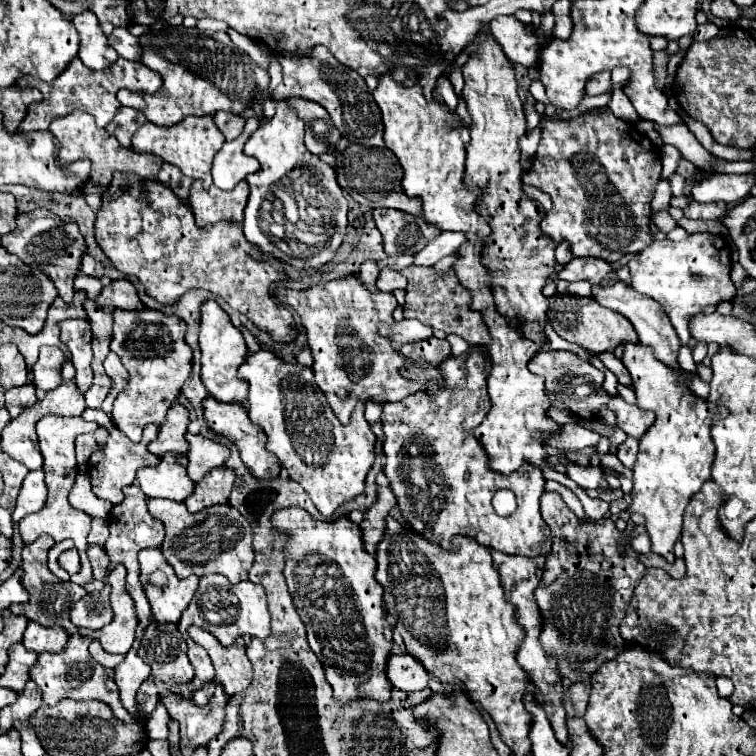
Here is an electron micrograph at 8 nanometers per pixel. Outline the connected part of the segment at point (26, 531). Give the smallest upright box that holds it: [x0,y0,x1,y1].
[20,415,98,557]

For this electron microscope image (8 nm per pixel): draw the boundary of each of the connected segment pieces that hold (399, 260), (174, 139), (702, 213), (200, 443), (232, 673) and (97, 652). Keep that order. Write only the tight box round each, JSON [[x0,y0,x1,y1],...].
[[380,255,414,271],[132,115,224,185],[684,201,726,219],[186,433,230,483],[188,627,252,695],[90,639,124,669]]

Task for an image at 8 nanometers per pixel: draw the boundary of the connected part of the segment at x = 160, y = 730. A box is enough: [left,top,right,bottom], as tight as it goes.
[145,701,169,740]

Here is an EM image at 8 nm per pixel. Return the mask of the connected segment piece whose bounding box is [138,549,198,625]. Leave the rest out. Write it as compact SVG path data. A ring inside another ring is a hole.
M142 549L138 553L138 561L140 561L140 583L150 599L150 607L154 613L154 621L156 625L162 623L178 623L182 611L188 607L188 603L192 601L196 589L198 589L198 577L188 577L188 579L178 579L172 565L162 557L162 553L158 549Z

